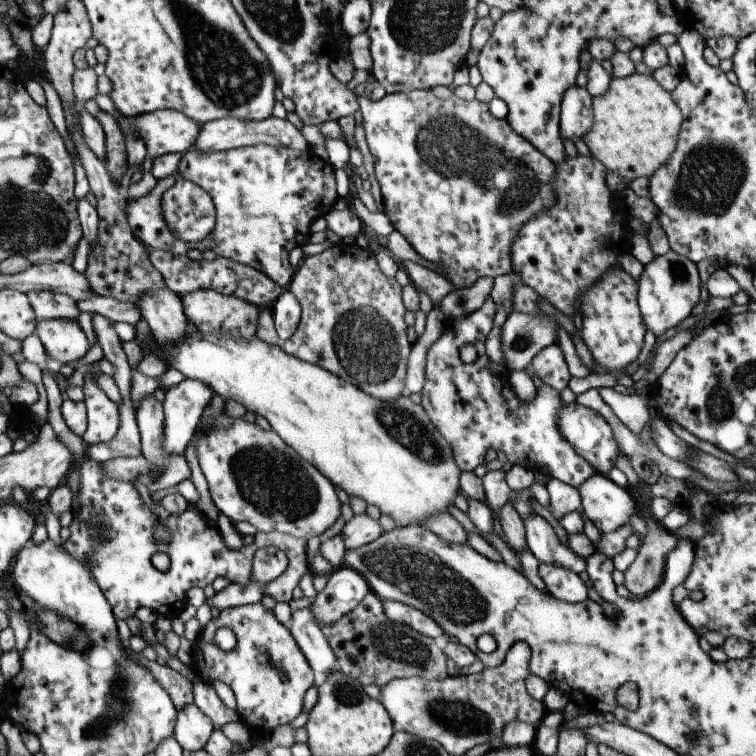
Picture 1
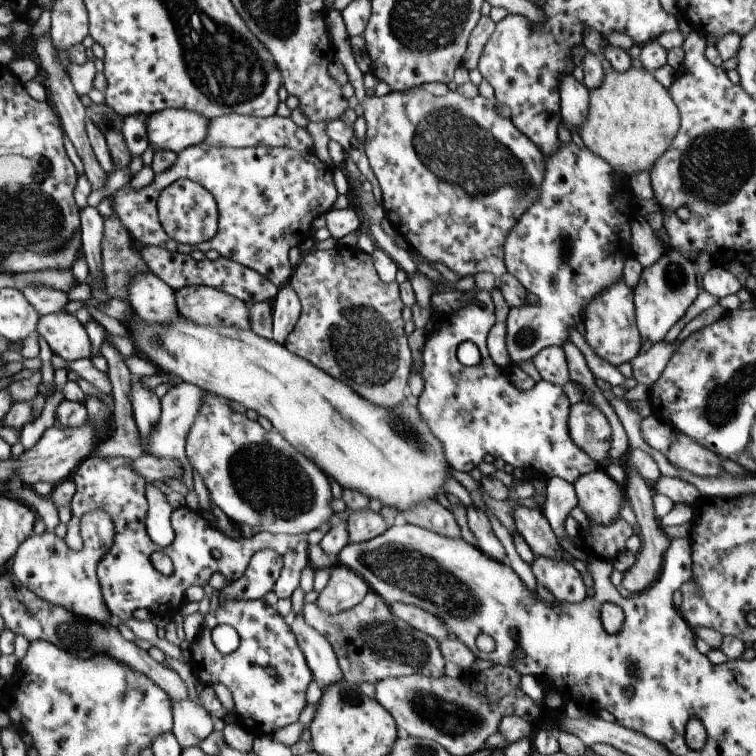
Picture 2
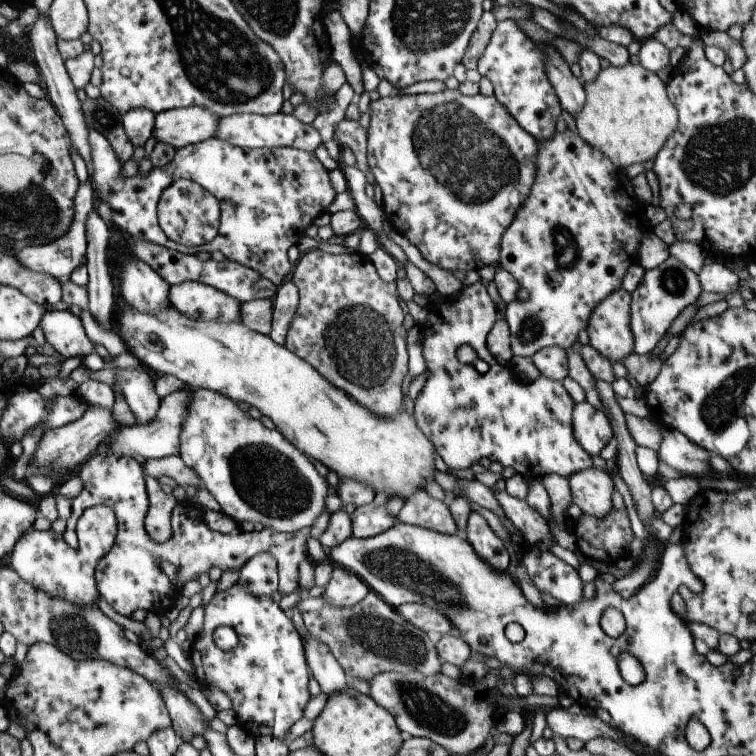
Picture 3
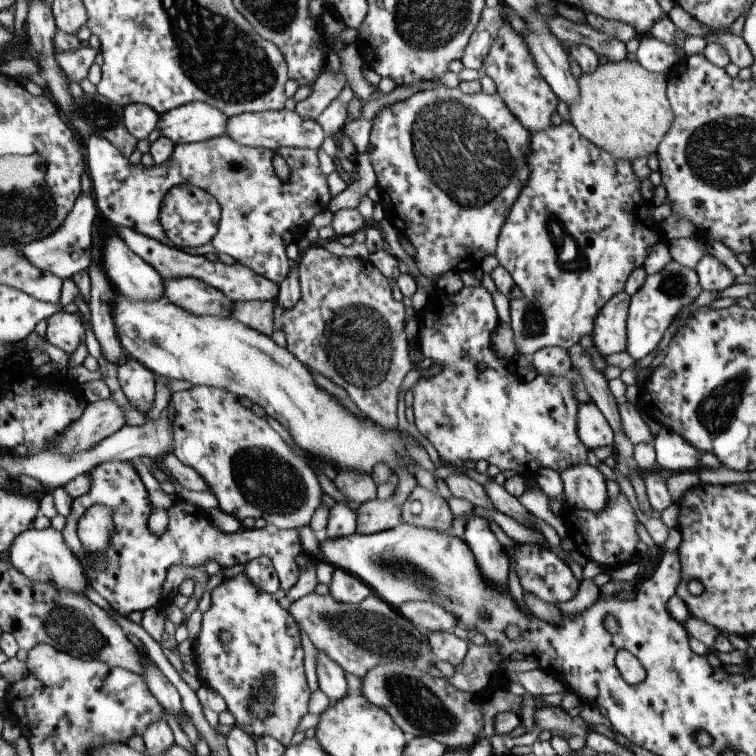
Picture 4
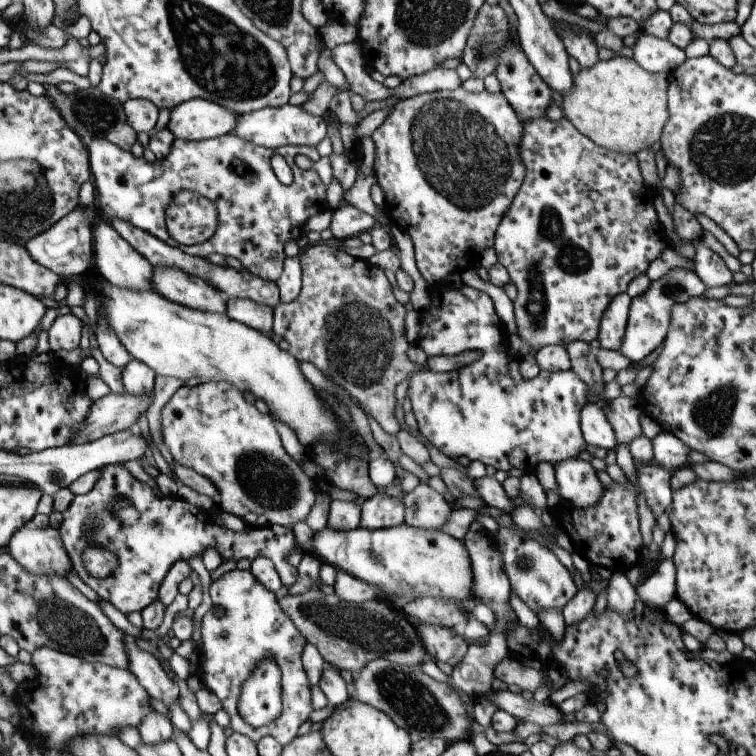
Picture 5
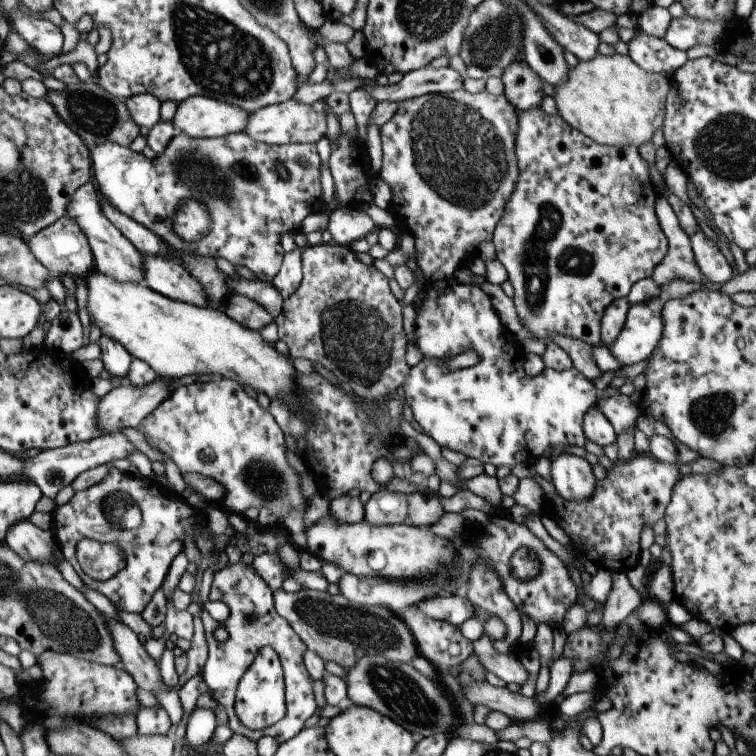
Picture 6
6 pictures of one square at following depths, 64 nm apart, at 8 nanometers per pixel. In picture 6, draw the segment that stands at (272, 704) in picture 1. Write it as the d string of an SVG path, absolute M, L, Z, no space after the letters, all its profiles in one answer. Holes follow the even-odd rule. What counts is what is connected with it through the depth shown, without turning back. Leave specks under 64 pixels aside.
M238 561L236 564L227 563L224 569L214 572L208 592L208 600L223 602L228 608L228 616L223 621L216 621L200 609L200 619L205 633L205 644L207 645L207 658L201 668L201 678L208 688L208 693L223 706L228 727L233 734L246 736L254 743L261 736L269 735L278 744L287 742L295 736L305 724L305 719L315 712L317 705L312 693L312 680L305 670L302 656L306 650L305 644L291 628L284 618L281 618L273 608L273 596L269 587L253 572L251 565L245 565ZM224 628L227 631L225 641L217 641L214 631ZM259 648L273 648L282 668L284 684L285 712L283 718L271 724L267 728L249 730L239 722L234 711L235 689L245 670L251 666L251 662Z

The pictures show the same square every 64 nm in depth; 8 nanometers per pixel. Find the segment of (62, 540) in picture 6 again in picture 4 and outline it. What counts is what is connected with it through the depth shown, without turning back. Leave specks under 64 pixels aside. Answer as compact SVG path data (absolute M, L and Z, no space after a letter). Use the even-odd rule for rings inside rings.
M132 461L101 462L93 466L87 474L89 475L89 490L72 499L69 514L65 517L65 525L60 533L69 550L81 562L89 587L102 596L119 616L127 617L135 610L143 612L148 608L160 606L162 604L161 587L165 582L166 570L172 564L185 566L185 568L197 568L211 560L217 562L223 569L235 564L245 564L259 556L267 556L272 561L278 576L280 590L286 593L297 582L300 568L295 564L295 558L299 554L304 554L297 529L281 530L267 521L262 528L239 528L232 533L220 532L209 524L206 511L178 499L167 510L165 532L157 536L147 530L151 502L149 502L147 489L133 468ZM93 505L107 506L111 508L111 514L113 514L111 519L113 530L109 536L109 546L105 554L97 558L94 554L85 554L75 533L77 520L89 506ZM95 559L102 559L104 568L94 568Z

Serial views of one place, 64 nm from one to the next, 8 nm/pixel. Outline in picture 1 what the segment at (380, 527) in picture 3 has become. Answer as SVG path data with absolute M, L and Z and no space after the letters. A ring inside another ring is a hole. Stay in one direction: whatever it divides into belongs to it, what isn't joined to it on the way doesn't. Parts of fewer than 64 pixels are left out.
M363 513L353 515L353 518L343 525L338 535L343 538L345 550L355 550L381 536L381 528L377 520Z

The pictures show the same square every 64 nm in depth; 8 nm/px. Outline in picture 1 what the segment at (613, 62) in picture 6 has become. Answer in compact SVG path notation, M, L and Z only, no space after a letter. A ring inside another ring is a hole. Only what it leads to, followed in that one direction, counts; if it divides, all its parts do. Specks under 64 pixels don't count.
M633 73L627 78L613 78L607 86L607 92L603 96L591 98L591 112L593 126L583 136L583 142L587 146L590 156L595 157L603 168L614 172L629 187L629 183L638 178L649 178L675 150L675 141L681 126L682 114L675 106L670 92L665 91L651 75Z

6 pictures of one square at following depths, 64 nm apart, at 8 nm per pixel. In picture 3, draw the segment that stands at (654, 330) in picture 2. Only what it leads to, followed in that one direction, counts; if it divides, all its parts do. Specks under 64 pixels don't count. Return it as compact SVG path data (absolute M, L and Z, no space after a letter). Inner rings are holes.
M667 255L659 266L644 271L638 287L630 293L629 330L633 336L631 353L641 355L650 352L680 312L697 300L699 292L698 276L671 255Z

